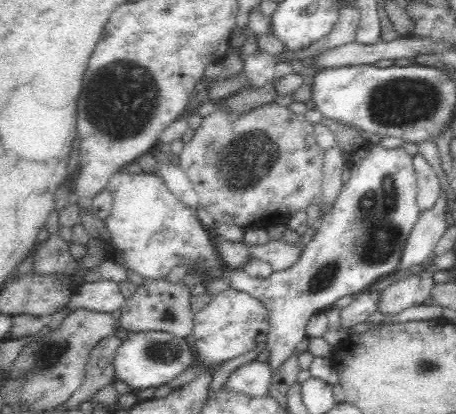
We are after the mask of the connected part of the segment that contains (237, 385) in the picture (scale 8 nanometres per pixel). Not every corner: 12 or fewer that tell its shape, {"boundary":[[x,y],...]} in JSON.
{"boundary":[[261,355],[230,373],[224,388],[261,397],[272,373]]}

